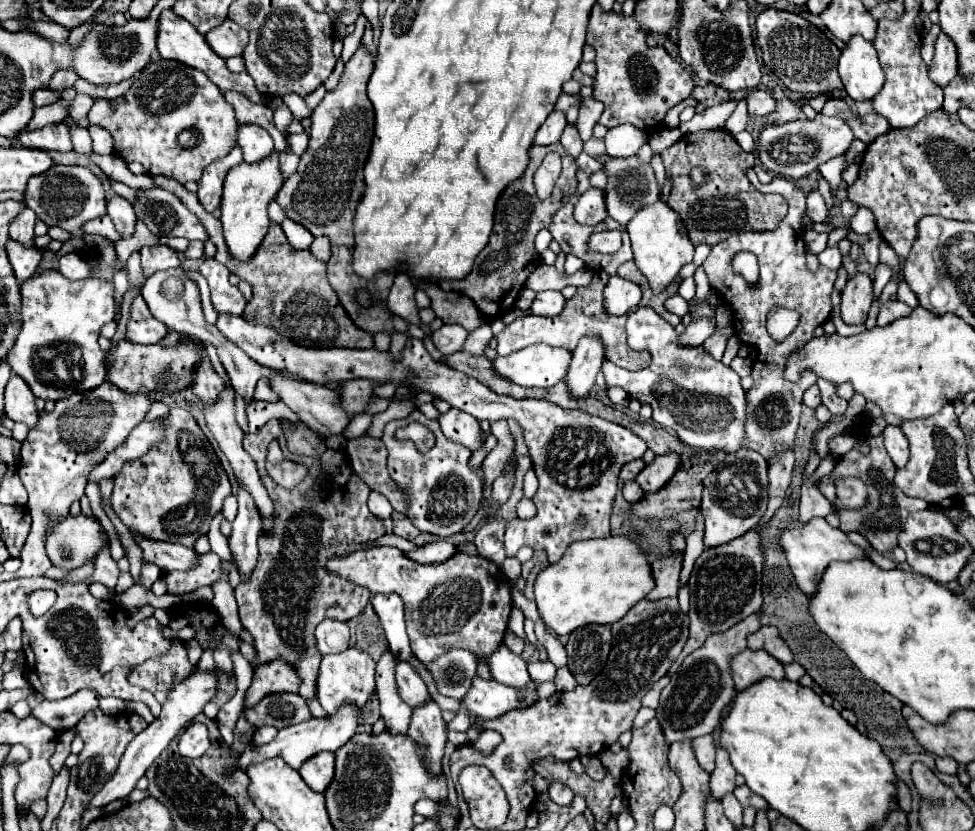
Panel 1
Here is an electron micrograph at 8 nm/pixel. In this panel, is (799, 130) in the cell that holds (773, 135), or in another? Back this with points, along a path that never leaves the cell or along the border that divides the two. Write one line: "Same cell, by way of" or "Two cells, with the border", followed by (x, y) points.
Same cell, by way of (786, 127)

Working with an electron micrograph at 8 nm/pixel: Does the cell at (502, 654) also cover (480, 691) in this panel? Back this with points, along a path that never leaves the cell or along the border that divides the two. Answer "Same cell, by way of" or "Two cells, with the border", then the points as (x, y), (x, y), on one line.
Two cells, with the border (491, 679), (503, 684), (511, 685), (513, 686), (513, 688), (522, 688), (524, 687), (524, 685), (529, 684), (529, 682), (531, 682), (532, 679)

